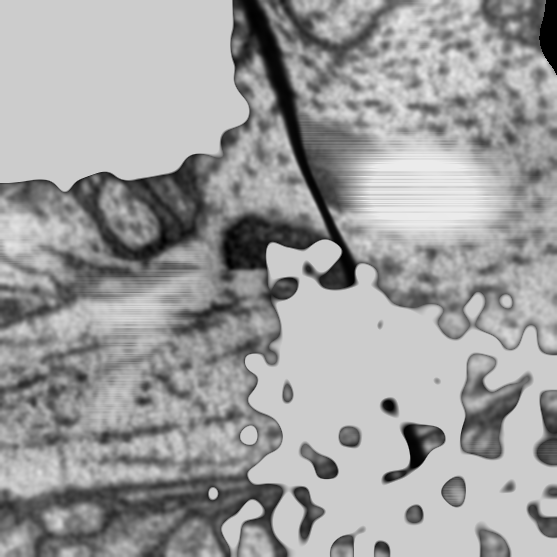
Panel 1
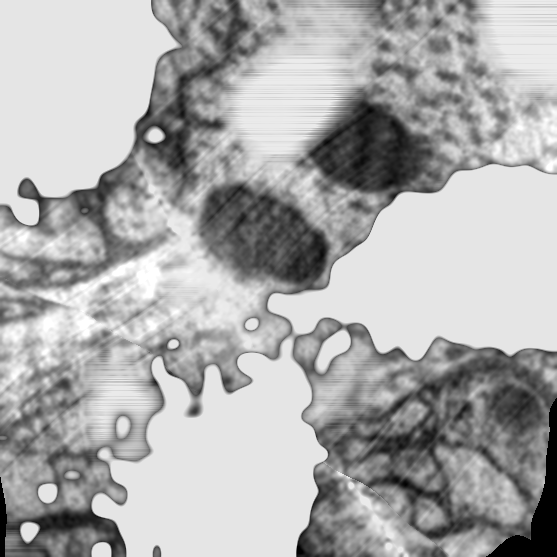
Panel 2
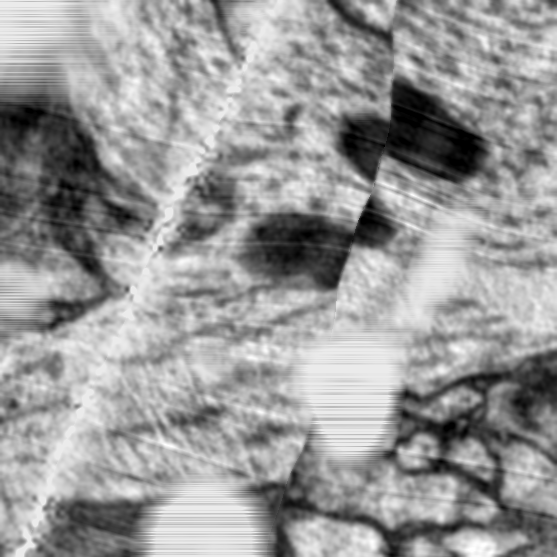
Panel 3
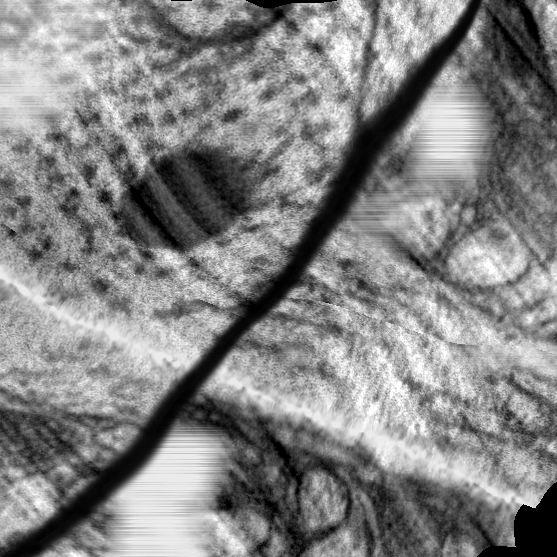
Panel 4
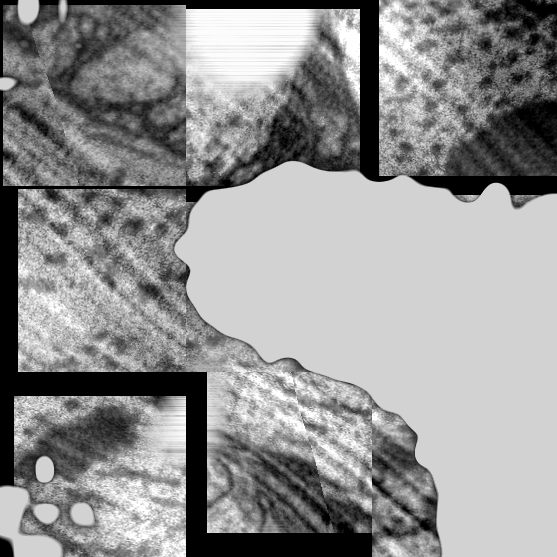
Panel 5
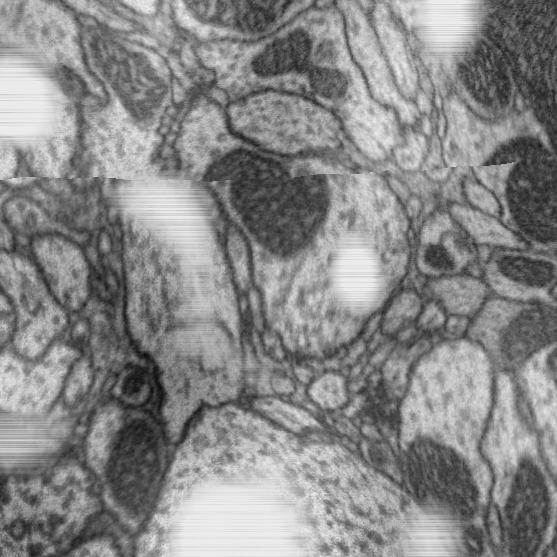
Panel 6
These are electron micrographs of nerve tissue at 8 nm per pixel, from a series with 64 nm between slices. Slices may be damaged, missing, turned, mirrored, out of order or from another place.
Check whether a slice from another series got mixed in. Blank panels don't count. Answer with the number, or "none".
6

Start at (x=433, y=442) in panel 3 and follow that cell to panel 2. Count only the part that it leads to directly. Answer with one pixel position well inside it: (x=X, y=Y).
(x=377, y=466)

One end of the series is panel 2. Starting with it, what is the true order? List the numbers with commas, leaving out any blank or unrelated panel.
2, 1, 3, 5, 4

